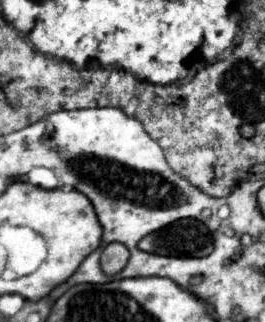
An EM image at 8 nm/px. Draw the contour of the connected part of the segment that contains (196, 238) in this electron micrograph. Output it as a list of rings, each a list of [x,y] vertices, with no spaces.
[[[187,218],[177,220],[159,230],[159,244],[157,232],[147,234],[139,242],[139,250],[151,252],[159,256],[209,256],[213,252],[213,242],[209,242],[209,232],[203,222]]]

